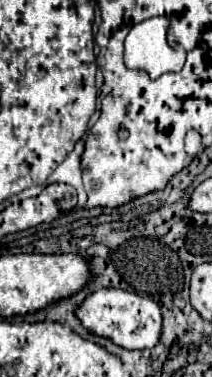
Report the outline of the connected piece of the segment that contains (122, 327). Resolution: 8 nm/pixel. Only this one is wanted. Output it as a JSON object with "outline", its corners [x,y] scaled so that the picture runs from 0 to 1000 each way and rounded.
{"outline":[[[467,767],[429,777],[363,820],[363,841],[401,873],[467,894],[514,894],[590,926],[703,926],[731,920],[759,894],[764,833],[750,809],[712,788],[665,788],[580,767]]]}

